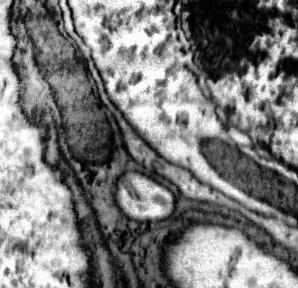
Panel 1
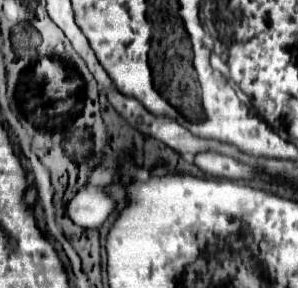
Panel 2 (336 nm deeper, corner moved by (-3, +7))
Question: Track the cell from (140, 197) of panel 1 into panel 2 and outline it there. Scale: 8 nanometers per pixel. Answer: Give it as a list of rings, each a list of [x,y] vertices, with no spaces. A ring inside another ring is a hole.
[[[83,187],[71,199],[67,211],[73,223],[89,229],[99,229],[115,211],[117,201],[103,187]]]

